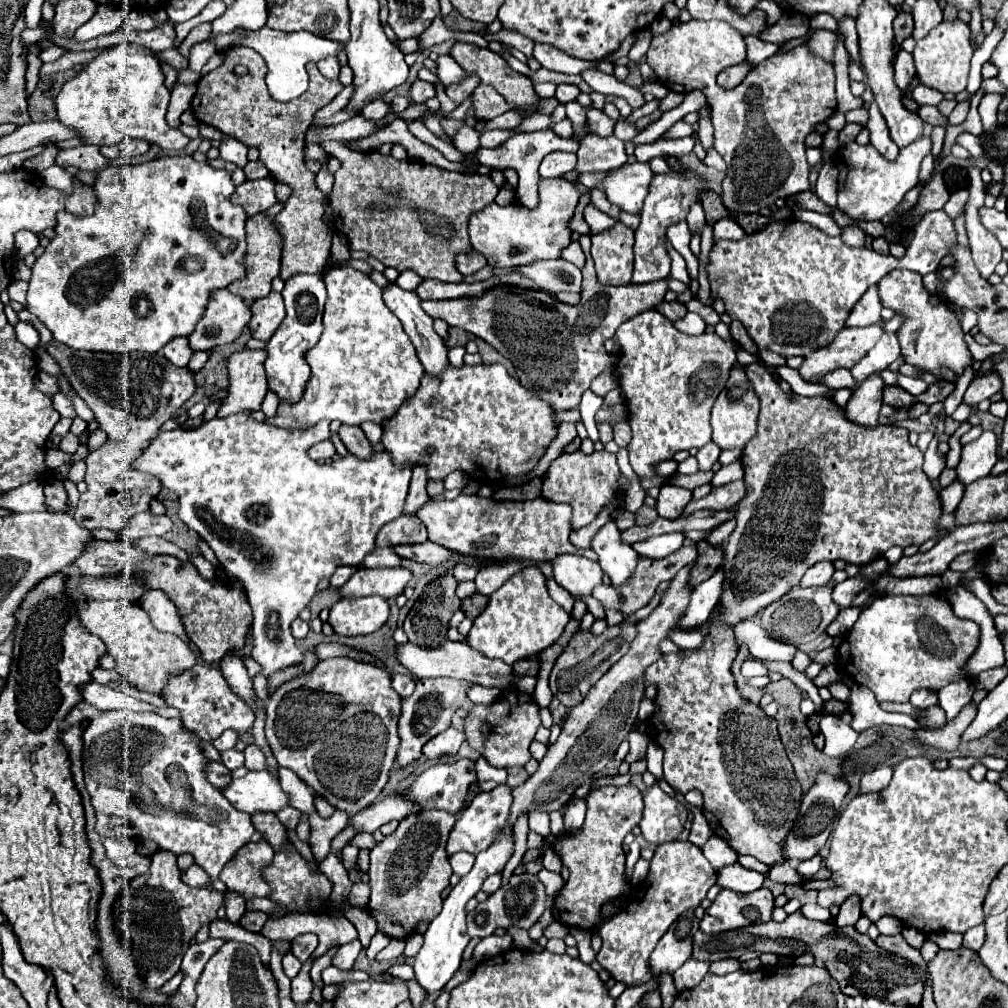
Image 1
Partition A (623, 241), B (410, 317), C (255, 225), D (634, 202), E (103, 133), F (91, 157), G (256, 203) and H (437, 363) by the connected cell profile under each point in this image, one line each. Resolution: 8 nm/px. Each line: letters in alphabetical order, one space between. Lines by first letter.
A
B H
C
D
E
F
G

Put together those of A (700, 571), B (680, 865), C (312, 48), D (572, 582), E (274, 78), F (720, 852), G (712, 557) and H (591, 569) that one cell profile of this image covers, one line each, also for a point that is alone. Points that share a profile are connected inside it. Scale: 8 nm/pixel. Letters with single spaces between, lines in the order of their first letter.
A G
B
C E
D H
F

